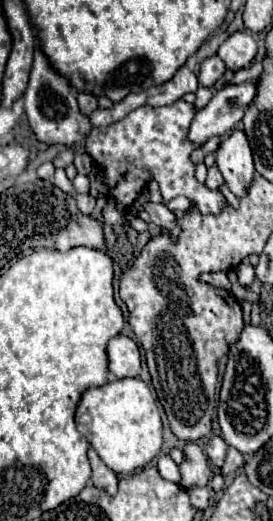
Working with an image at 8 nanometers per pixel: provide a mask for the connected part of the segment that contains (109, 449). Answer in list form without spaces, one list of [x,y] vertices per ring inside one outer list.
[[[139,377],[113,379],[101,387],[85,389],[77,405],[75,423],[105,465],[109,465],[109,469],[113,469],[117,475],[133,473],[149,463],[161,449],[163,425],[157,401]]]

